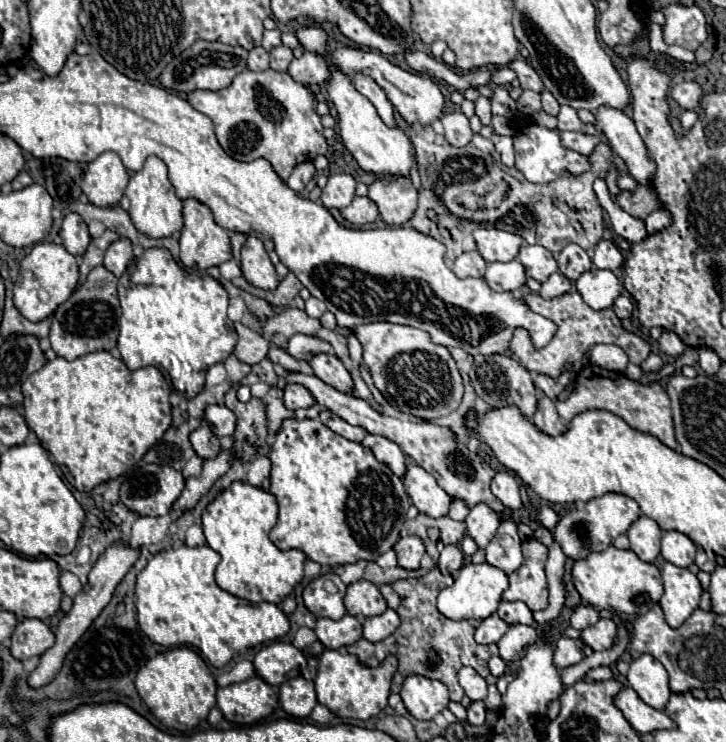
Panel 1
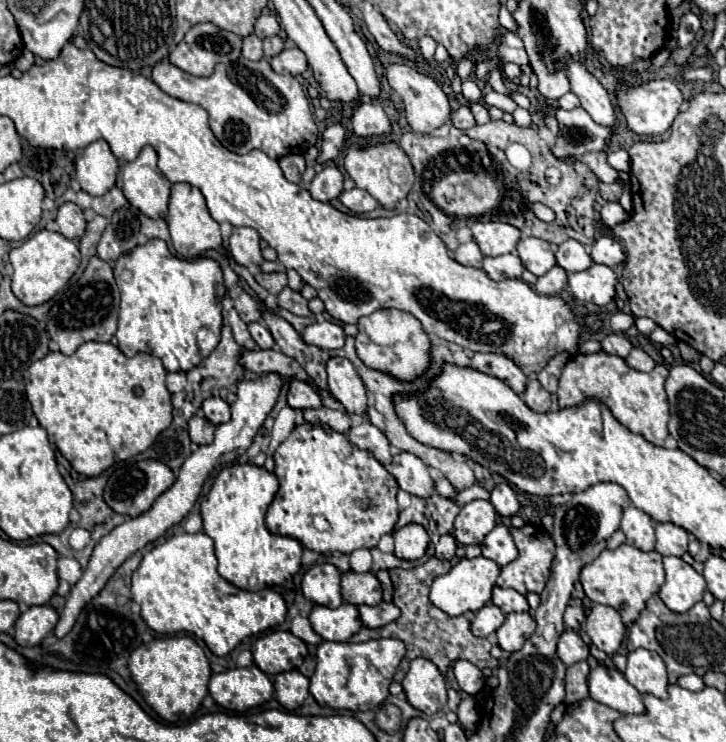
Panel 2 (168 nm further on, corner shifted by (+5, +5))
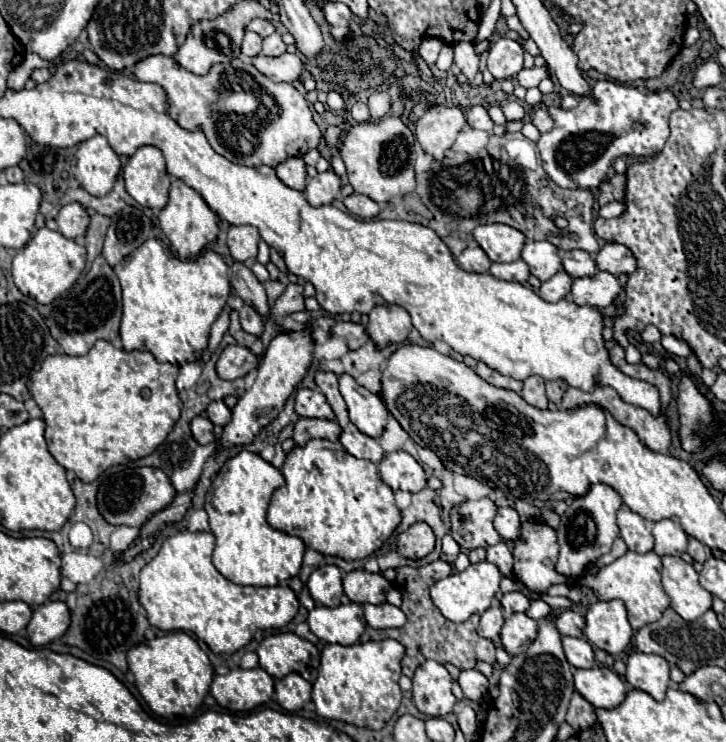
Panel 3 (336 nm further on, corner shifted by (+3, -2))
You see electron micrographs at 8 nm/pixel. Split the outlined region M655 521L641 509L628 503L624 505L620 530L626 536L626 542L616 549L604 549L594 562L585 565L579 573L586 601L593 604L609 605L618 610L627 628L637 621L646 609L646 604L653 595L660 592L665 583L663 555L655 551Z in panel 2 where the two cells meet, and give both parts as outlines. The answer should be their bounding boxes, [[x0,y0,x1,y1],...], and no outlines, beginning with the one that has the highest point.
[[620,503,655,551],[579,542,665,628]]

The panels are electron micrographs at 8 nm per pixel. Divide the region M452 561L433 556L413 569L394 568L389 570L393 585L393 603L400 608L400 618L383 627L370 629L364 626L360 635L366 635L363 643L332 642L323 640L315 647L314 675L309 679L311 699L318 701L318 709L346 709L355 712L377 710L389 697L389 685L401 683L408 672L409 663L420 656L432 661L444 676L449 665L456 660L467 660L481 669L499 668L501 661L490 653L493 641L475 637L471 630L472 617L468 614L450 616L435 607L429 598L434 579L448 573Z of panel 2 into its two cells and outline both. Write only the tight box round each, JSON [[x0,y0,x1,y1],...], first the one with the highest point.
[[360,556,501,683],[309,638,405,712]]

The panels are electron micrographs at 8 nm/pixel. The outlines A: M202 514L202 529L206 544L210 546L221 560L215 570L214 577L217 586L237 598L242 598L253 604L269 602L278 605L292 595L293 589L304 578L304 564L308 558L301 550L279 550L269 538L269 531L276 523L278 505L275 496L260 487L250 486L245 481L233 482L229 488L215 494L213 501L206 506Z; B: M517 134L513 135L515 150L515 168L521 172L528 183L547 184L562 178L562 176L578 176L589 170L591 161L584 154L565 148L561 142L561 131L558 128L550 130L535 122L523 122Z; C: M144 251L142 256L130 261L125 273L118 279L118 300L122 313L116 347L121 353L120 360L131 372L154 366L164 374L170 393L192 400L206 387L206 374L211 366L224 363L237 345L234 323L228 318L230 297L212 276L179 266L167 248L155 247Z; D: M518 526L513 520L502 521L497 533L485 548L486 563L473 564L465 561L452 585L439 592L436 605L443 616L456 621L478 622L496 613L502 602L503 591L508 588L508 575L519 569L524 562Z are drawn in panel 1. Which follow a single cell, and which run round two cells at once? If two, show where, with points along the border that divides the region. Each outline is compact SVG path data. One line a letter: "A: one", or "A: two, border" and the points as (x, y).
A: one
B: one
C: one
D: two, border (486, 563), (488, 562), (508, 574)

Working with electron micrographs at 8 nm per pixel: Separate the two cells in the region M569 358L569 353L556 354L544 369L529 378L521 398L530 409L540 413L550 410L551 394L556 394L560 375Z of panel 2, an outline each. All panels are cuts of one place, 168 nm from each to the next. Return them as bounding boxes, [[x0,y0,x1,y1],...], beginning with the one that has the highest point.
[[534,353,569,394],[521,375,550,413]]

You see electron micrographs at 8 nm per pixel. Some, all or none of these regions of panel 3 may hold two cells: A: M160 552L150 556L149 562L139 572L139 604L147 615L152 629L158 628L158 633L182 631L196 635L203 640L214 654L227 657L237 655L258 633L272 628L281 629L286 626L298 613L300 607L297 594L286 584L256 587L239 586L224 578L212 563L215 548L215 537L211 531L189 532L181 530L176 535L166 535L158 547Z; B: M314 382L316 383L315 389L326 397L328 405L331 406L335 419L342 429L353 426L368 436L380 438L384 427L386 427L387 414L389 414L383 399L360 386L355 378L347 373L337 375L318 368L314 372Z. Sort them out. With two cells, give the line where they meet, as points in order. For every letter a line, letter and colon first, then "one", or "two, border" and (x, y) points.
A: one
B: two, border (337, 375), (338, 391), (346, 406), (346, 415), (351, 425)

